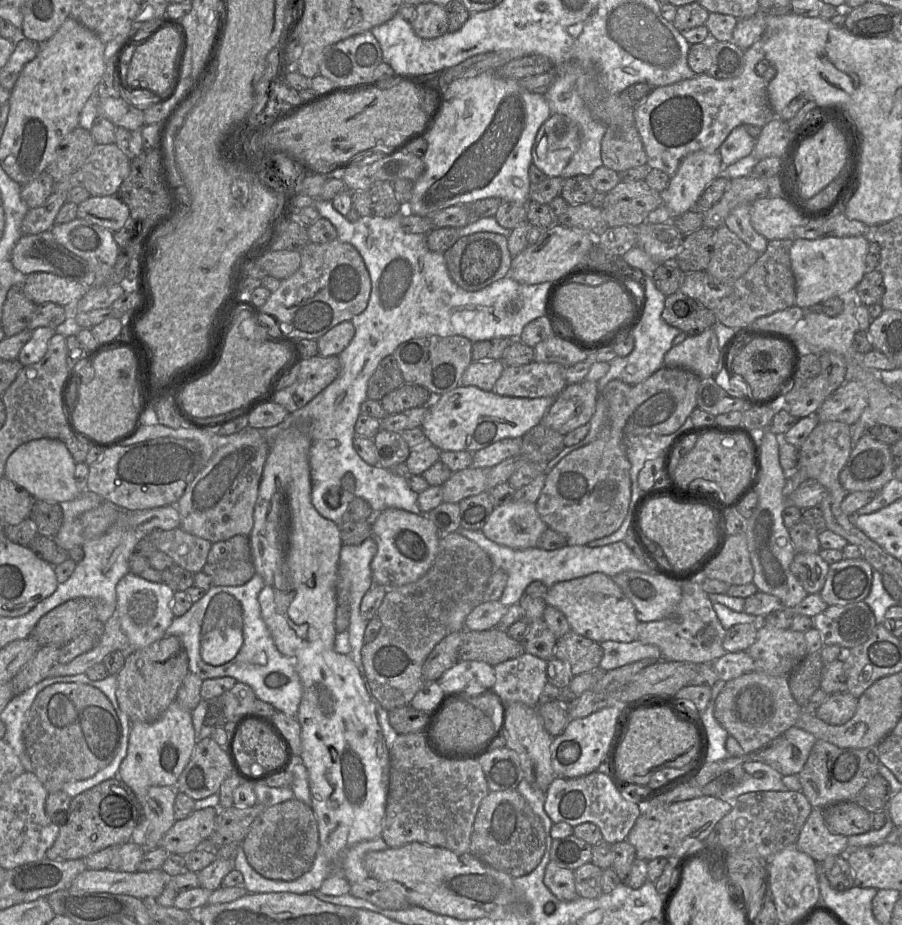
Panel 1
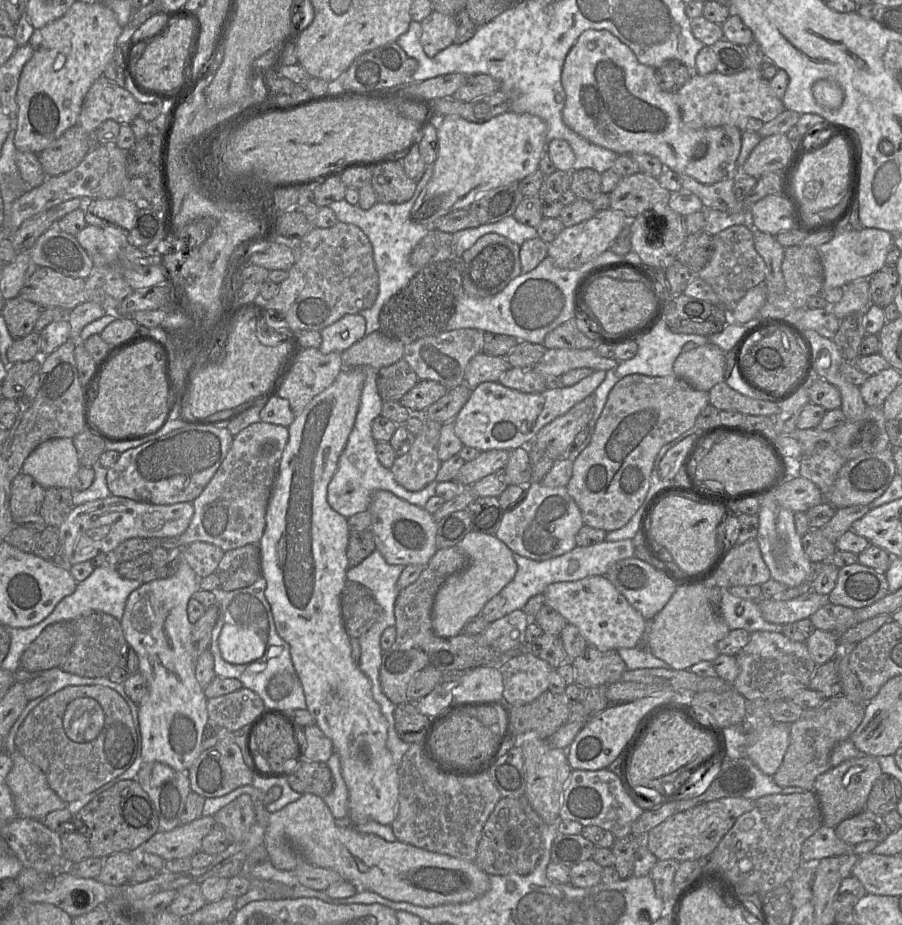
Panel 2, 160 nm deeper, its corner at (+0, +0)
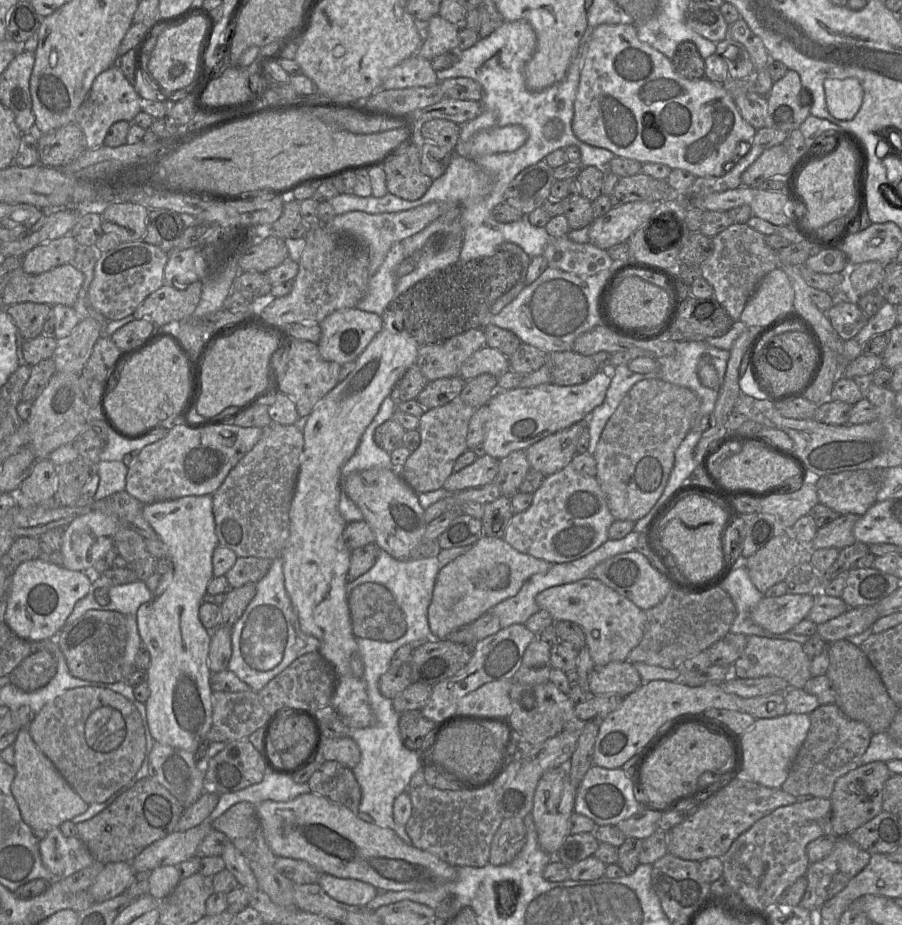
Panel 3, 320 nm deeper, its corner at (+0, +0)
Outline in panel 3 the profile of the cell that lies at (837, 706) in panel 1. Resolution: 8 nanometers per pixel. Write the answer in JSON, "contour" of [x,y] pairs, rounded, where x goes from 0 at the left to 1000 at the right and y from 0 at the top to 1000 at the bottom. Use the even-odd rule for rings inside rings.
{"contour":[[[926,761],[908,762],[897,772],[898,787],[875,832],[866,854],[879,861],[920,863],[927,843],[955,828],[957,815],[968,796],[957,781],[946,778]]]}

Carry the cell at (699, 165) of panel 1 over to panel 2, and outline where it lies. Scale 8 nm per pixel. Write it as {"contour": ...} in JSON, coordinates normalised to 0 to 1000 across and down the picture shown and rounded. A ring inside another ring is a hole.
{"contour":[[[650,32],[629,58],[622,79],[626,98],[623,120],[625,133],[649,151],[681,163],[683,166],[715,165],[729,171],[752,188],[761,188],[778,199],[792,199],[807,194],[808,184],[815,183],[822,162],[820,138],[795,136],[765,138],[756,131],[748,101],[733,96],[724,72],[711,69],[701,54],[673,32]]]}

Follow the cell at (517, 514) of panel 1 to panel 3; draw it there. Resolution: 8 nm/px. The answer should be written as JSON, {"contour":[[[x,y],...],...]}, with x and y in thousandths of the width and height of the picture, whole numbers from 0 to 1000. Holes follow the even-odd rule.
{"contour":[[[634,503],[606,515],[591,534],[589,547],[570,556],[558,584],[573,596],[611,610],[640,605],[674,584],[674,572],[682,563],[661,516],[641,511]]]}

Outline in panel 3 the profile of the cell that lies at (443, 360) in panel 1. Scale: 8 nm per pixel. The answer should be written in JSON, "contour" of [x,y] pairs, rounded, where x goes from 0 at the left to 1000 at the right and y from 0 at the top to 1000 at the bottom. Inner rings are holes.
{"contour":[[[527,355],[488,372],[465,374],[461,395],[475,412],[509,406],[513,392],[539,373],[534,355]]]}

